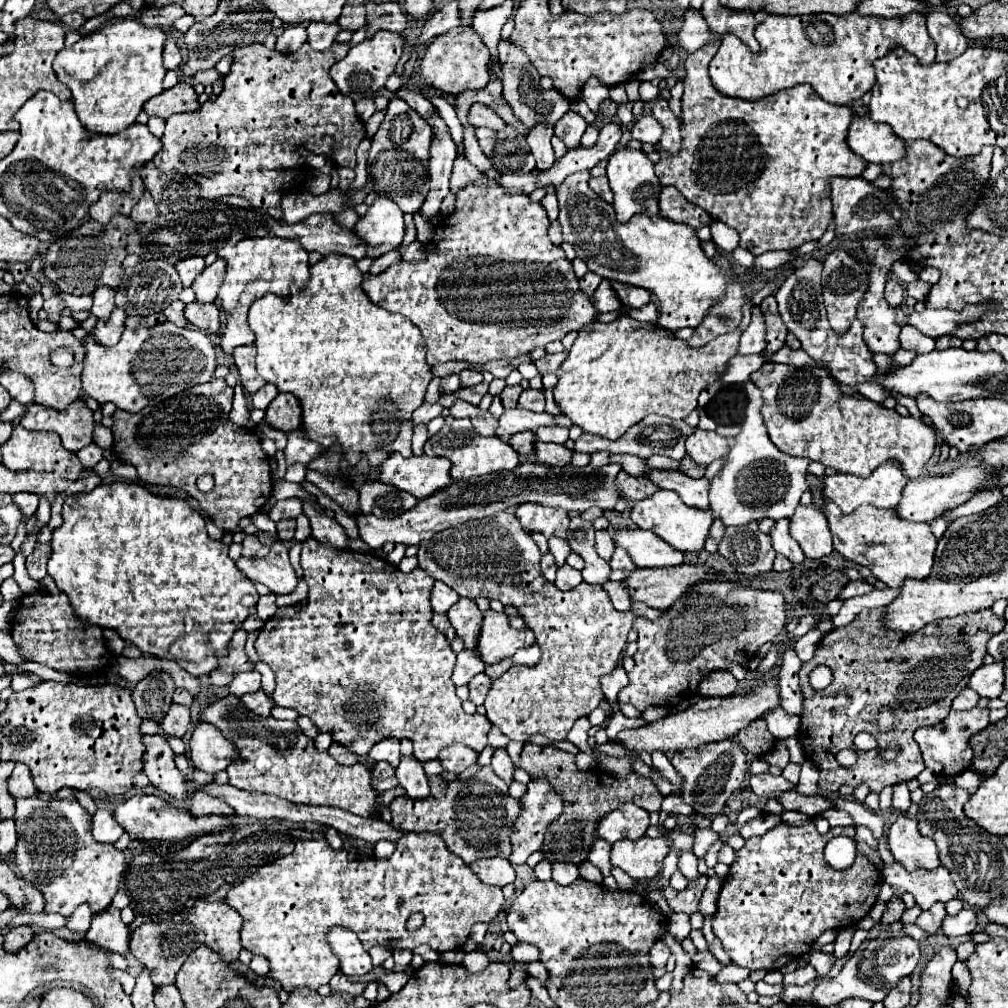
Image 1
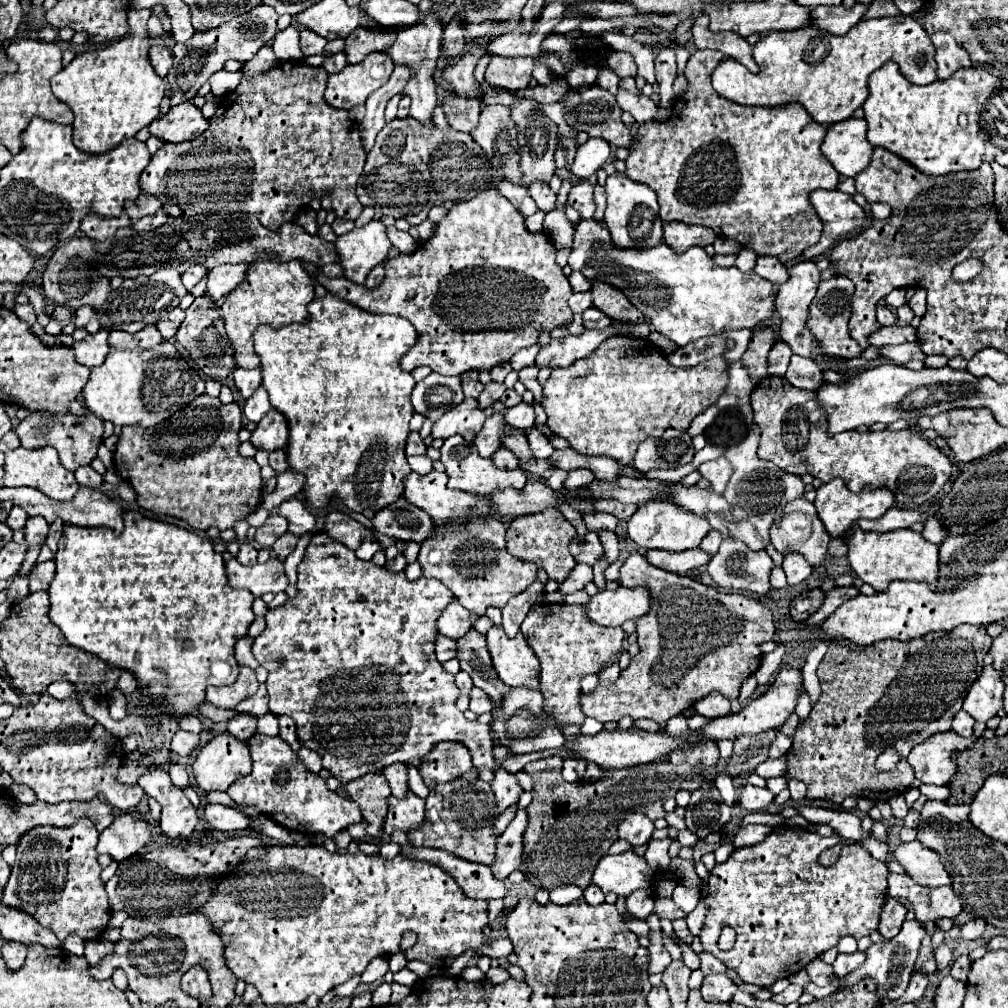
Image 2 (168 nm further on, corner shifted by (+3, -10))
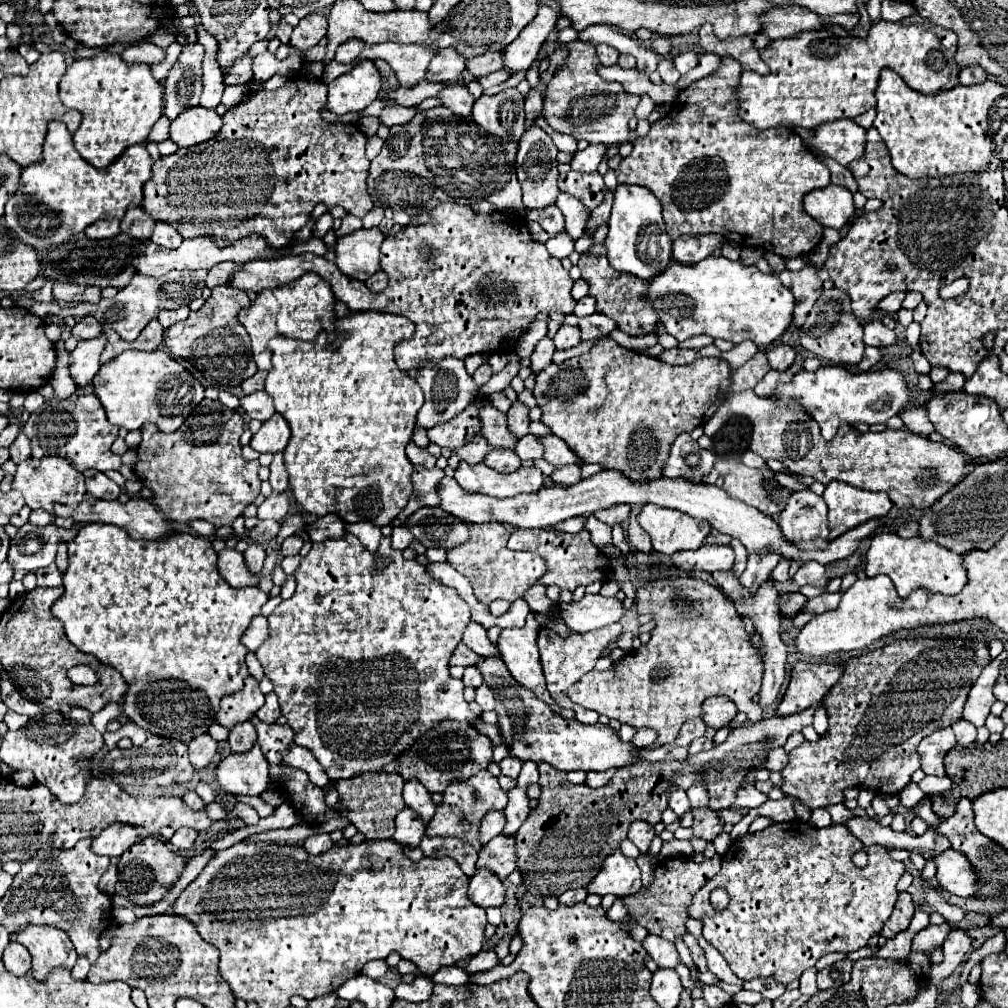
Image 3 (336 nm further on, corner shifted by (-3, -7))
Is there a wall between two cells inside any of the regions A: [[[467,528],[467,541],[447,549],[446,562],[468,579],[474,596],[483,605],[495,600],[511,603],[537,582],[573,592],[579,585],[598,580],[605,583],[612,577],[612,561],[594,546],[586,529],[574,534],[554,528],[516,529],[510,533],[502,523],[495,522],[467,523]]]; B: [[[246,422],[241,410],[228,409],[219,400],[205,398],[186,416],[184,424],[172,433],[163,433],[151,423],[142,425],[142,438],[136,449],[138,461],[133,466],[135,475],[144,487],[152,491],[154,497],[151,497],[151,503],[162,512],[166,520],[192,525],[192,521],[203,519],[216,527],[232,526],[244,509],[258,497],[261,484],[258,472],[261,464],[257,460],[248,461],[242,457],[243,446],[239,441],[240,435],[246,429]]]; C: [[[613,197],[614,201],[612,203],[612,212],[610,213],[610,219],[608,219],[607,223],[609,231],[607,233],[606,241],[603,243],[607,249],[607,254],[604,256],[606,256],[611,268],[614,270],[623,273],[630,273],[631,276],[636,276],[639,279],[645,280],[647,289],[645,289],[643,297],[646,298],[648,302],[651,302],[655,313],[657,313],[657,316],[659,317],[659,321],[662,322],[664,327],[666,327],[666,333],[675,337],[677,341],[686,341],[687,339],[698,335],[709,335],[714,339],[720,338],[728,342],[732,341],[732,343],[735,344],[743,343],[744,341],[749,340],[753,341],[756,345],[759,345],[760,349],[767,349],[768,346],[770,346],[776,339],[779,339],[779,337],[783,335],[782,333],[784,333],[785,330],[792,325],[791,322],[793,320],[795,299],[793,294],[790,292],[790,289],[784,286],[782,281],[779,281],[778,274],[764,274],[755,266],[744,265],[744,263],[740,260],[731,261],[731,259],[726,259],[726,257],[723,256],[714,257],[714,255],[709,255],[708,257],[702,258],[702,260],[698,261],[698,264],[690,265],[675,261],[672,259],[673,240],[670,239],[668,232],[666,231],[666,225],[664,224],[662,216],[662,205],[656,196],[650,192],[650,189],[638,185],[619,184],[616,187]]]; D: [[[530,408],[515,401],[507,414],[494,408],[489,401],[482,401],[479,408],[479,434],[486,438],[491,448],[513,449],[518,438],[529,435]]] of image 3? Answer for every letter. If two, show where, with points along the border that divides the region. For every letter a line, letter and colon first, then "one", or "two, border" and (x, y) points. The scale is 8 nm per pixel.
A: two, border (511, 533), (506, 543), (508, 547), (534, 552), (545, 562), (544, 572), (538, 582)
B: one
C: two, border (671, 258), (662, 271), (651, 279), (645, 280)
D: two, border (507, 414), (507, 427), (518, 437)

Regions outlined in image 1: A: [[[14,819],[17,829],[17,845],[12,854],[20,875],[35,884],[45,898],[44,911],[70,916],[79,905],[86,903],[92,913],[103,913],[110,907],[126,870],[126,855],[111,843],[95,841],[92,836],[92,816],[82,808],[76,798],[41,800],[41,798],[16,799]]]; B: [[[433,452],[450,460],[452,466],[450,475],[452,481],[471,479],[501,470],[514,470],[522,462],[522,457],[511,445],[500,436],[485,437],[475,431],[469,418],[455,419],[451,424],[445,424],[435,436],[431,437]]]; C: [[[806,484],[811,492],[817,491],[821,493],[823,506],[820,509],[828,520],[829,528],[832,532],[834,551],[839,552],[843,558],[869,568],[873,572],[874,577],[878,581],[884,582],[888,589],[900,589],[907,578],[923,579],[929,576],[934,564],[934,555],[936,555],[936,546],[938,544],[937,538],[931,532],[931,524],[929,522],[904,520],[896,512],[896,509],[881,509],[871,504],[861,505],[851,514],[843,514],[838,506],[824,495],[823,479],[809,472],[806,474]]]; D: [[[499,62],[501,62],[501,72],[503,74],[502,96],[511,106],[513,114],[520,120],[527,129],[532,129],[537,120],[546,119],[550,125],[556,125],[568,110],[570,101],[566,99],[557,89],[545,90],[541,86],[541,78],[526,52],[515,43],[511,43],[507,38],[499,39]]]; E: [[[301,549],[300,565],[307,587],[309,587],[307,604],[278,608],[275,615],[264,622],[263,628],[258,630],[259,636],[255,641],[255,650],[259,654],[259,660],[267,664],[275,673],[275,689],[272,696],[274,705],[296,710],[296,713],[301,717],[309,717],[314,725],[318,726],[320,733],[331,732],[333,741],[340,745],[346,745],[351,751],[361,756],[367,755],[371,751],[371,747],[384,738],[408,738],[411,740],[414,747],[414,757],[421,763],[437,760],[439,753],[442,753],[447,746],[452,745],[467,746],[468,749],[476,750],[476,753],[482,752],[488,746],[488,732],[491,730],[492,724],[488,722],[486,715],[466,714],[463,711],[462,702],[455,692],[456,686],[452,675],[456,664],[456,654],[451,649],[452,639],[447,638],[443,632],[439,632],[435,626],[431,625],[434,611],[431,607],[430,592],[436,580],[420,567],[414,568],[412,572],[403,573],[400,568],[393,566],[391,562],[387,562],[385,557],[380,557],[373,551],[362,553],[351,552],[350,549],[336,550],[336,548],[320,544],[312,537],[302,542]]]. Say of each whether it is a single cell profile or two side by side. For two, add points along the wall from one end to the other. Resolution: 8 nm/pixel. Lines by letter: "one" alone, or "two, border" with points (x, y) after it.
A: one
B: one
C: one
D: one
E: one

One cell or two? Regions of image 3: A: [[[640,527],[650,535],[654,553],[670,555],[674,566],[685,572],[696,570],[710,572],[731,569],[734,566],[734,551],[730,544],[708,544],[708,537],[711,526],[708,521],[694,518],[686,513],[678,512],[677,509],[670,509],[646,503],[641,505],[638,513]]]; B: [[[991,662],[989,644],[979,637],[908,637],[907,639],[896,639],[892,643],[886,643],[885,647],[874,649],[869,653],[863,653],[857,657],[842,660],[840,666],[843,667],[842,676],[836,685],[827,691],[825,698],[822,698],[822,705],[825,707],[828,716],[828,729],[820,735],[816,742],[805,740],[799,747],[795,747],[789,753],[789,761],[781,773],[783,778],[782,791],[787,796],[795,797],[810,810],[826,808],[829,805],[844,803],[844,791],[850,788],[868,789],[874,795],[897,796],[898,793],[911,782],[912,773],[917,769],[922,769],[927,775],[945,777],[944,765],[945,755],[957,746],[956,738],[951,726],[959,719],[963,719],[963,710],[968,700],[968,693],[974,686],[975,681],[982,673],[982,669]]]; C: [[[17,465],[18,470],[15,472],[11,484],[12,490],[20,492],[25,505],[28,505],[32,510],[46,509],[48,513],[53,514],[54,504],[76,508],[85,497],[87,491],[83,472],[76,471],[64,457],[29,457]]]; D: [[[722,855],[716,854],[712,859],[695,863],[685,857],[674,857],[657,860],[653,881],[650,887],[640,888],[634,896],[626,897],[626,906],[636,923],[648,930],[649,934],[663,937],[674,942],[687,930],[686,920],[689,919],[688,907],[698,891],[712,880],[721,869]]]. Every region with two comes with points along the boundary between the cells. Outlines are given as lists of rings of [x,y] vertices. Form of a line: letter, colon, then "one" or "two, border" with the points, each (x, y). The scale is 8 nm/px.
A: two, border (705, 542), (698, 548), (675, 551), (671, 556)
B: two, border (950, 727), (946, 726), (934, 730), (917, 745), (916, 749), (920, 759), (919, 768)
C: one
D: one

